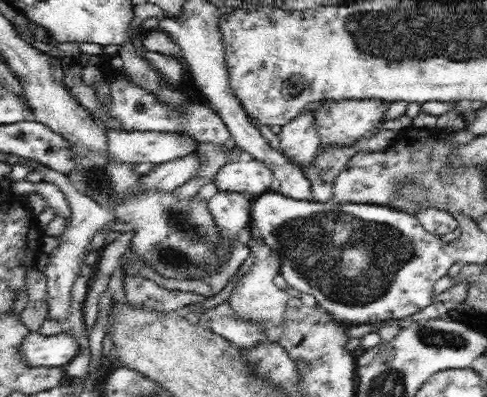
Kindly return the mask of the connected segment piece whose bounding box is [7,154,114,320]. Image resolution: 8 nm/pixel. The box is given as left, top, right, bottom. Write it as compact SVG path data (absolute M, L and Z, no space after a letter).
M11 154L7 158L7 163L11 166L24 166L28 172L40 173L42 181L44 183L50 183L56 185L62 194L68 200L68 204L71 208L71 216L66 222L66 229L60 234L60 242L58 246L52 252L48 253L48 263L46 265L45 276L47 277L47 297L49 304L49 316L55 316L59 320L65 320L66 314L68 314L68 308L70 308L70 296L74 281L77 280L77 272L79 271L80 258L82 258L82 252L88 245L88 242L92 240L92 237L100 232L103 225L107 222L114 220L114 215L94 202L92 198L81 195L80 192L74 189L74 185L70 184L67 175L59 170L54 170L51 166L38 162L33 158L24 158L19 154Z

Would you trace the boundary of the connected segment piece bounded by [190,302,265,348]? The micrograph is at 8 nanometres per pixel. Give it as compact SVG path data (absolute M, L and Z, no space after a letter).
M226 302L214 308L196 306L191 311L190 317L210 327L216 334L223 336L239 348L265 340L264 333L256 329L256 325L234 319Z

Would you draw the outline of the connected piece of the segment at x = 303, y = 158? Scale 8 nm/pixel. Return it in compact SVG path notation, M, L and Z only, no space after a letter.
M302 112L278 134L279 150L290 163L302 170L310 170L312 162L320 154L320 140L316 133L313 113Z

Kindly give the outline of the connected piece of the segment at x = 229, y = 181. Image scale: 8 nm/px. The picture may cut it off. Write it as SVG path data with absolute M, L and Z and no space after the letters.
M242 153L238 160L226 163L214 178L218 190L242 192L254 198L276 188L276 179L265 162Z

